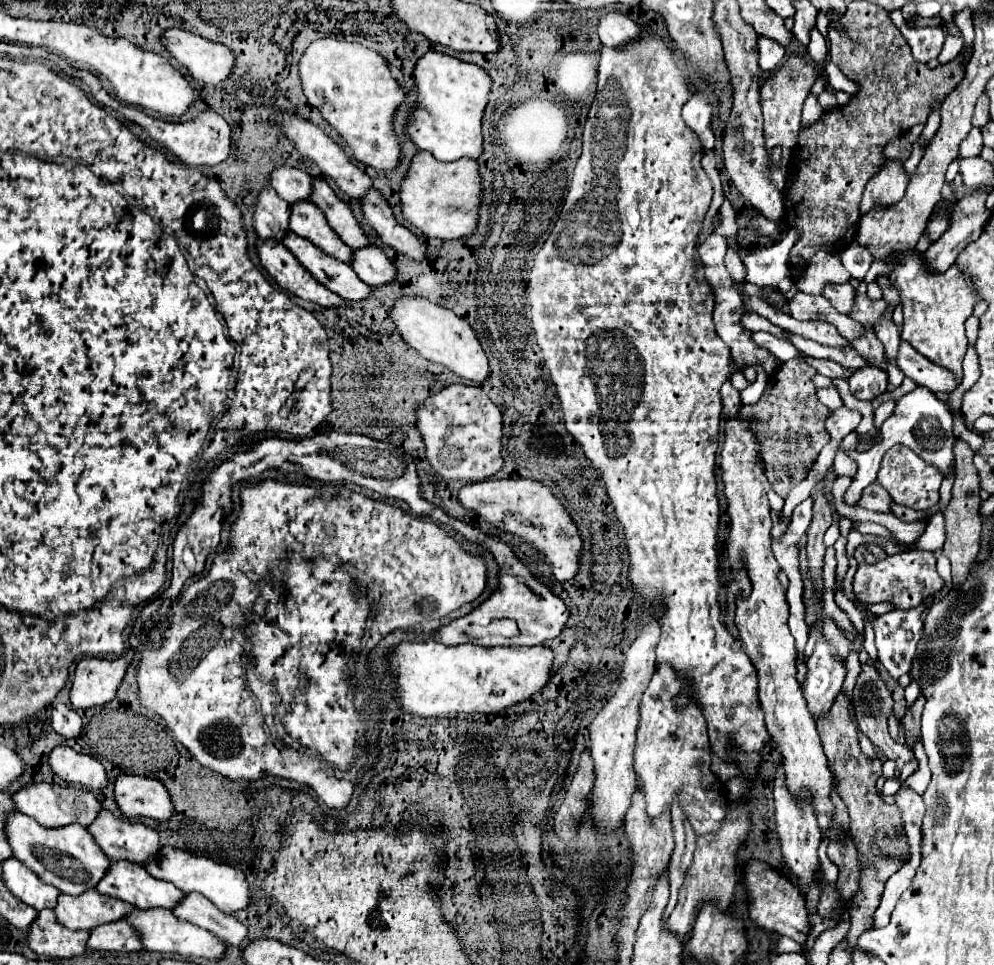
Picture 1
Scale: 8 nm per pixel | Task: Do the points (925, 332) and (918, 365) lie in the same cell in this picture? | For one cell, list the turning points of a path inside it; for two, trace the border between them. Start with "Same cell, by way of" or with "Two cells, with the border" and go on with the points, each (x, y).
Two cells, with the border (901, 340), (908, 341), (930, 362), (949, 370), (950, 374), (954, 374), (958, 384)

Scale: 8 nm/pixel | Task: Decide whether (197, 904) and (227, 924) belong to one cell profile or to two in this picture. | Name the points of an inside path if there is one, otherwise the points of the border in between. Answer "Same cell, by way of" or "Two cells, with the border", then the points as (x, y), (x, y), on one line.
Same cell, by way of (217, 917)

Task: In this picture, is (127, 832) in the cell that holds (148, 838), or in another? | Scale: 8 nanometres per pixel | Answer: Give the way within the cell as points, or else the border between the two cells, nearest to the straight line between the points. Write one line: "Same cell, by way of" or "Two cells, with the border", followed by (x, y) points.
Same cell, by way of (140, 833)

